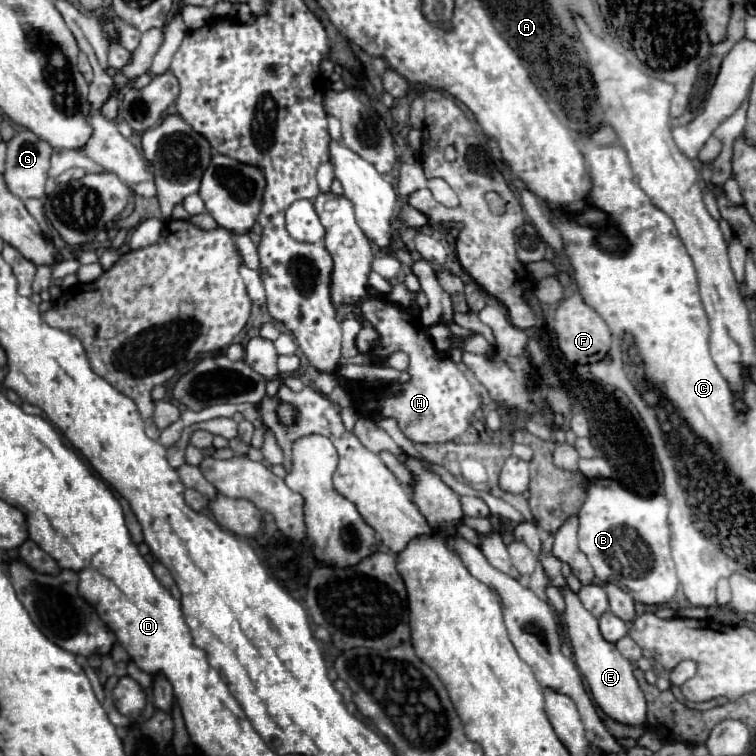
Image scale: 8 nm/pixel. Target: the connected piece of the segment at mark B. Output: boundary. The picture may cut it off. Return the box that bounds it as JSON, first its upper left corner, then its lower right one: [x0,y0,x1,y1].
[579,478,679,606]

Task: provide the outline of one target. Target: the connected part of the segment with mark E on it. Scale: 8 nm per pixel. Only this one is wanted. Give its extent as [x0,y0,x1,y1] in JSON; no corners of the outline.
[515,522,647,724]

